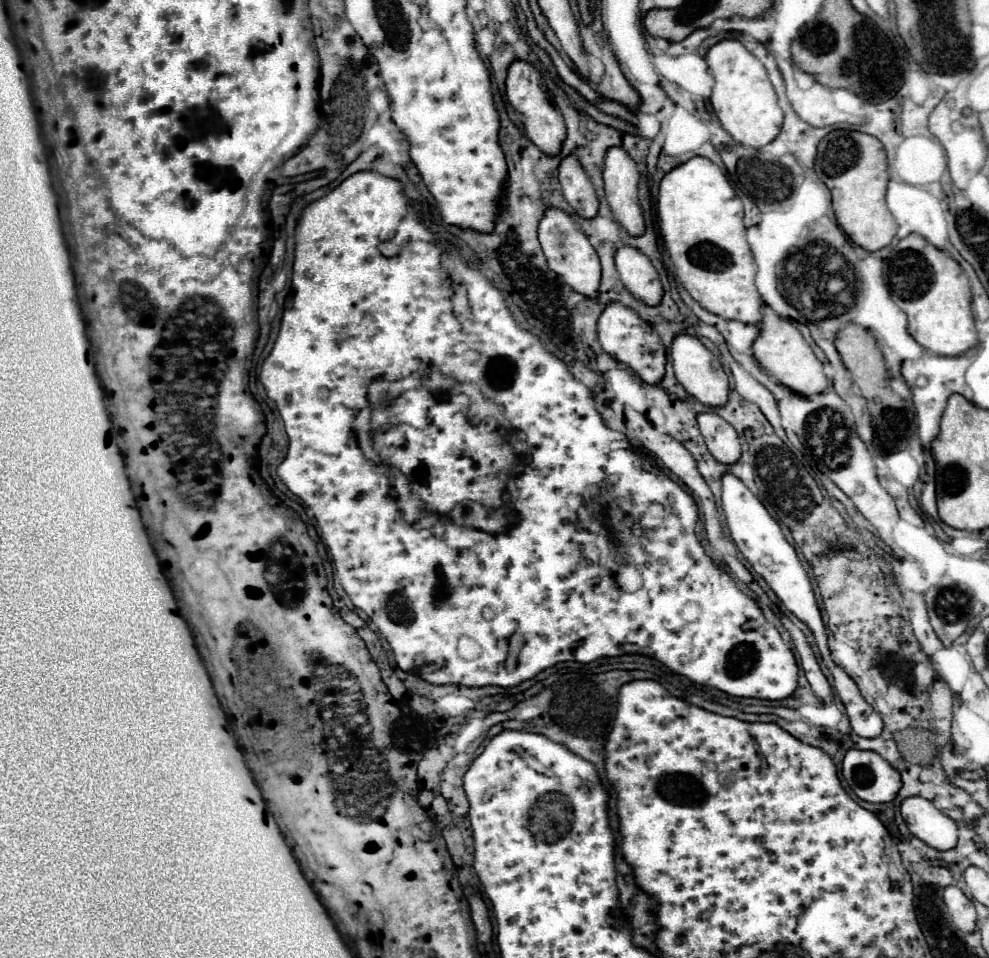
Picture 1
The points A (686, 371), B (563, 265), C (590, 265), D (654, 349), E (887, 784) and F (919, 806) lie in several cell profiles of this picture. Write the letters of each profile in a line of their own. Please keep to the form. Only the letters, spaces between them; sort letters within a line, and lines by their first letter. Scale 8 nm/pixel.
A
B C
D
E
F

